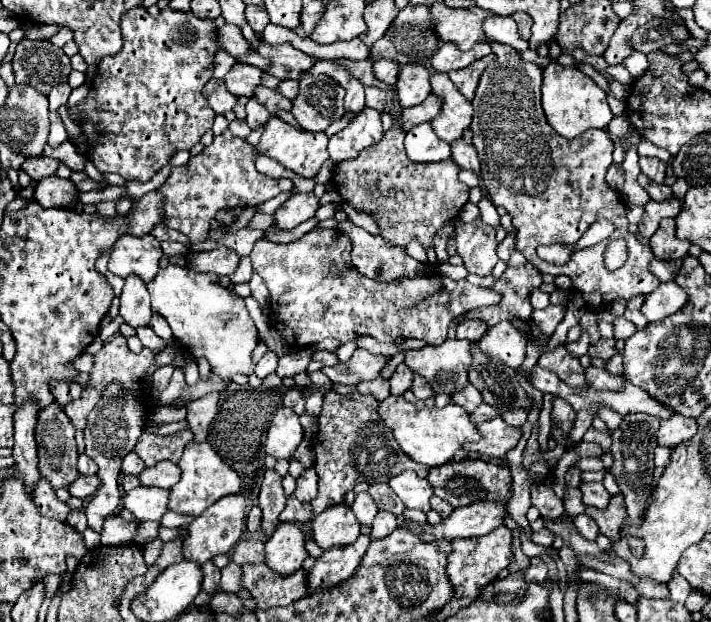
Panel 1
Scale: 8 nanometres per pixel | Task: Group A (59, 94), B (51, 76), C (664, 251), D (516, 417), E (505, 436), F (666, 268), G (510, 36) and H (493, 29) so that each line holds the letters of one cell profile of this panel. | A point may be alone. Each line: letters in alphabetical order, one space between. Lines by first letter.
A
B
C
D
E
F
G H

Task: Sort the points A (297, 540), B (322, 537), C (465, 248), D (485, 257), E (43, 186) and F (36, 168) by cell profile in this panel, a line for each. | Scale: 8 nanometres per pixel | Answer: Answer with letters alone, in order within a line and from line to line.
A
B
C D
E
F

